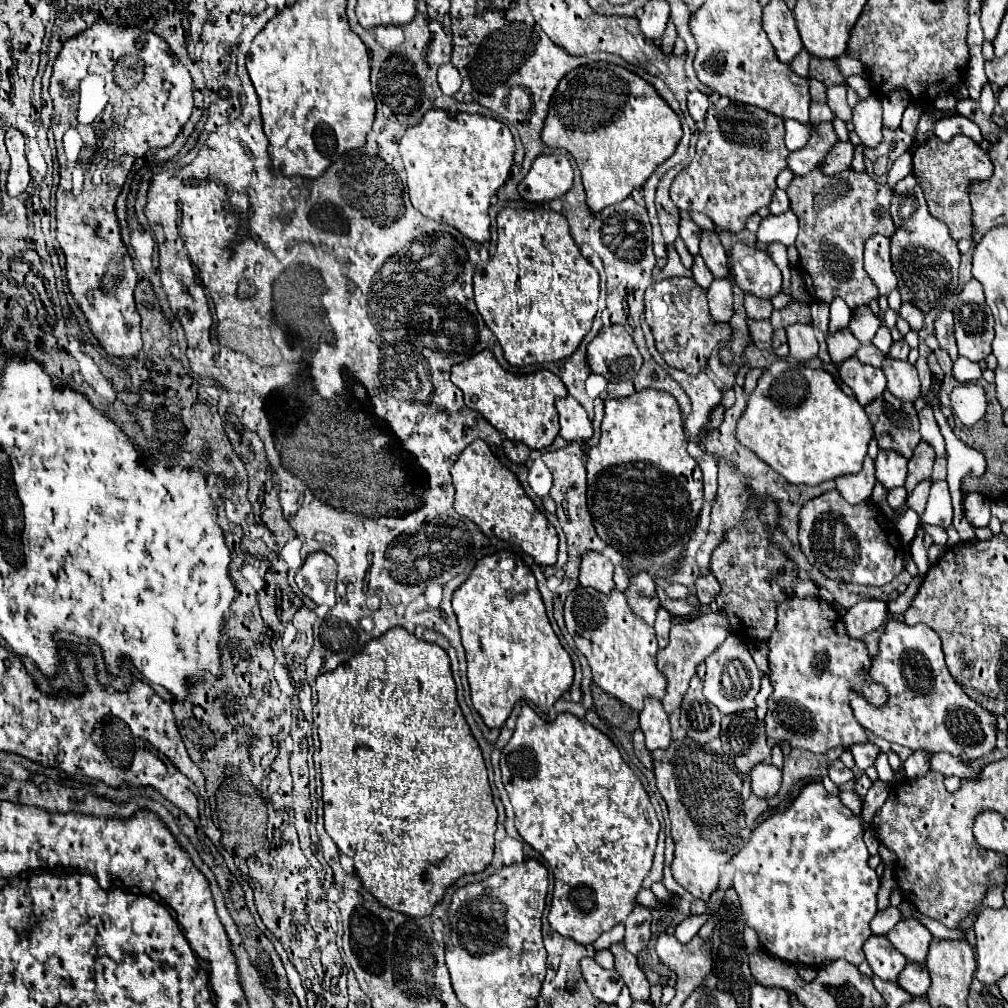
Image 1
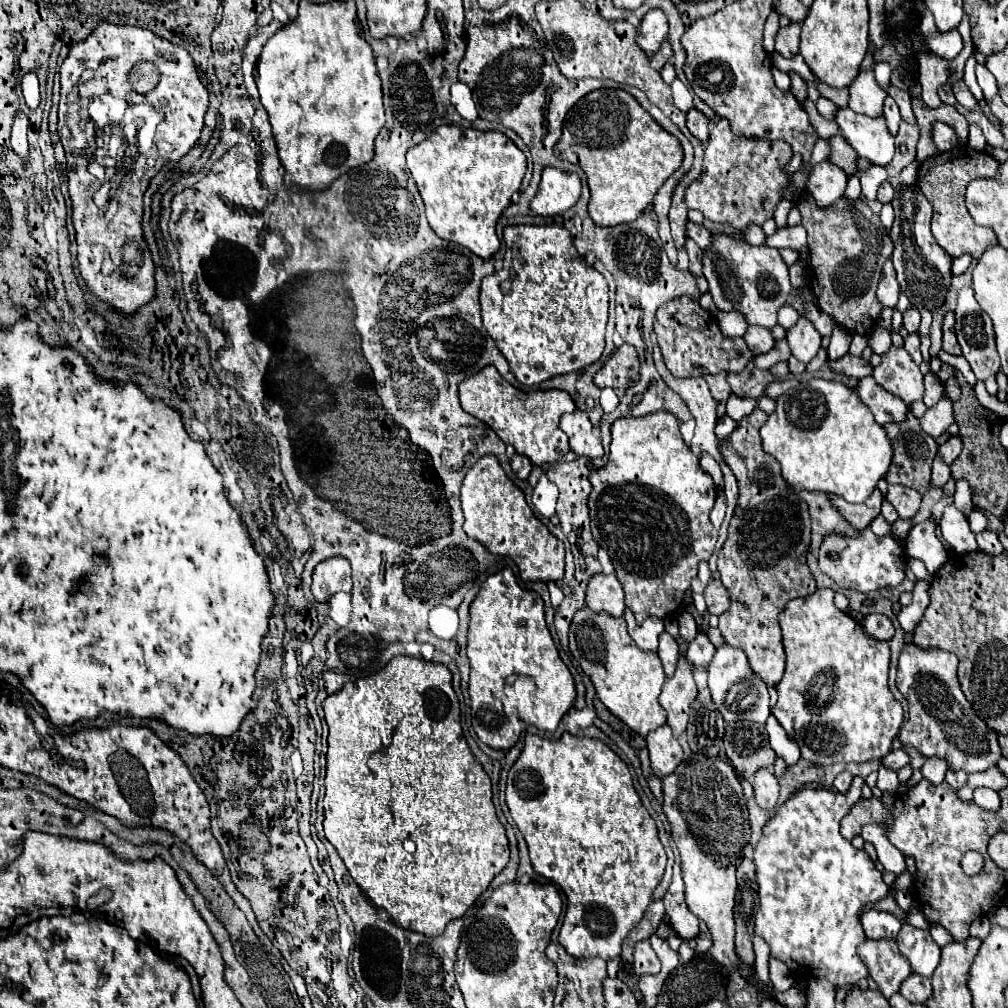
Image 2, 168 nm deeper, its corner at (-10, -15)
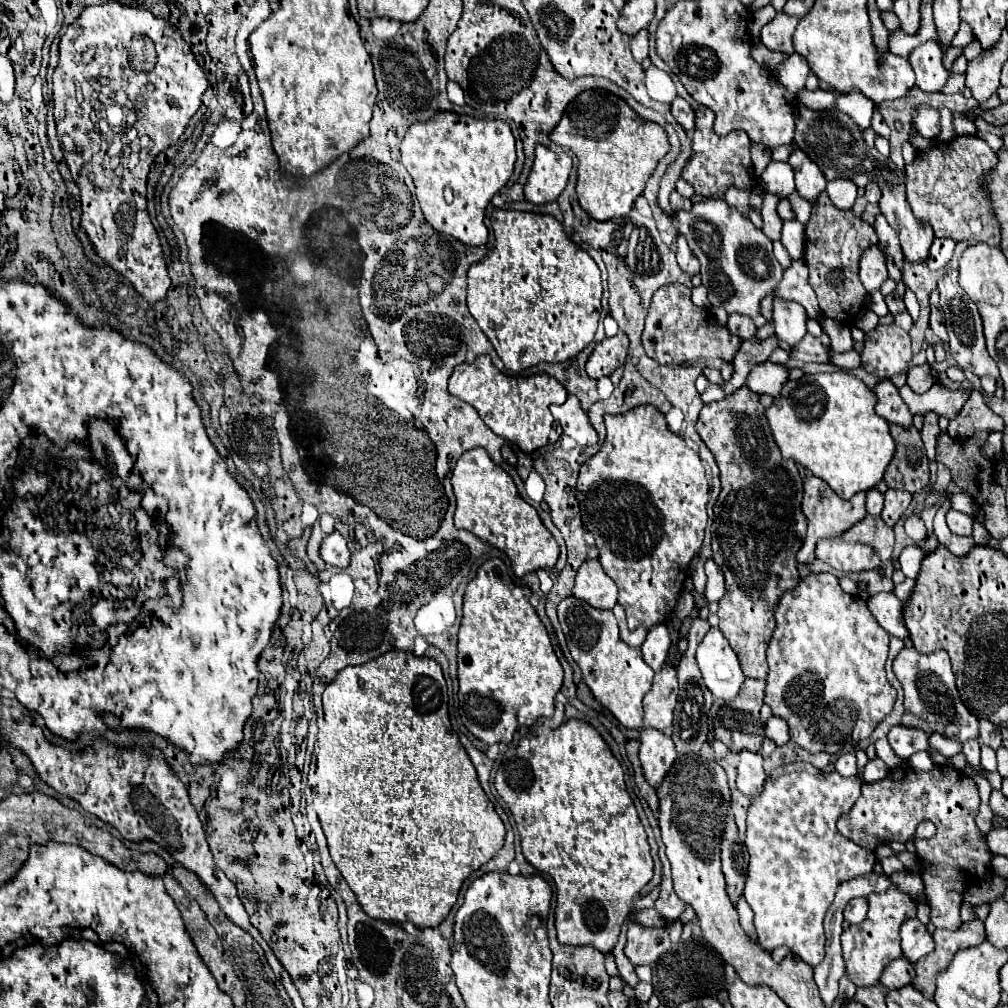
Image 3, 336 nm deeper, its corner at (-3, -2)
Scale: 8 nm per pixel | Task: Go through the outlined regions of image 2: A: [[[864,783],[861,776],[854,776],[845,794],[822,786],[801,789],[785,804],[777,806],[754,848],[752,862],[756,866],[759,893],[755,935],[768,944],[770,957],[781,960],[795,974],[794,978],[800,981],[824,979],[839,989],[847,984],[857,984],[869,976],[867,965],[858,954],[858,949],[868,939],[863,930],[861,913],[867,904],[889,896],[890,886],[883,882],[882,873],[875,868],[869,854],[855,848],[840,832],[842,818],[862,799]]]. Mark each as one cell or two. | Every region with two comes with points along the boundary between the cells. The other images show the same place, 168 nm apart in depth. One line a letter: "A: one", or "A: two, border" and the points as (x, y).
A: one

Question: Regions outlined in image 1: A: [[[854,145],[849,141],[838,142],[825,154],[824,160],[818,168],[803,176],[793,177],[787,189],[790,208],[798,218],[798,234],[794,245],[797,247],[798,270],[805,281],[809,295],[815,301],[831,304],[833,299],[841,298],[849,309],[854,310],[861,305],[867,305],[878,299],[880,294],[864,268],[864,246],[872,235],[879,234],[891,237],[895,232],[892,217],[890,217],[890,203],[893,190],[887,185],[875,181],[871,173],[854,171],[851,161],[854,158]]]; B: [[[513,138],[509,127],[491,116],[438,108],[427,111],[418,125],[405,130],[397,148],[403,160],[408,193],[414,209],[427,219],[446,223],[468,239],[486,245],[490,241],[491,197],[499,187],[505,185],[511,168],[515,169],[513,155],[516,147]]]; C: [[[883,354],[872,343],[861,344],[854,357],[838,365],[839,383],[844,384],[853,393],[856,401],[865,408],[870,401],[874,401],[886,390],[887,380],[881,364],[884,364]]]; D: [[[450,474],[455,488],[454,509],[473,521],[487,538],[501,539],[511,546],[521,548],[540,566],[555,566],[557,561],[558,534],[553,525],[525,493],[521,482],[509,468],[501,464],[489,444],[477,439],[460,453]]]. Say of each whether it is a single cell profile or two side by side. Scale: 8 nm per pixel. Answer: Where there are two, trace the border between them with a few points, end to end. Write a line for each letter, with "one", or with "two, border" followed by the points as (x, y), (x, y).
A: two, border (819, 166), (828, 175), (850, 168)
B: one
C: two, border (854, 357), (863, 363), (880, 368)
D: one

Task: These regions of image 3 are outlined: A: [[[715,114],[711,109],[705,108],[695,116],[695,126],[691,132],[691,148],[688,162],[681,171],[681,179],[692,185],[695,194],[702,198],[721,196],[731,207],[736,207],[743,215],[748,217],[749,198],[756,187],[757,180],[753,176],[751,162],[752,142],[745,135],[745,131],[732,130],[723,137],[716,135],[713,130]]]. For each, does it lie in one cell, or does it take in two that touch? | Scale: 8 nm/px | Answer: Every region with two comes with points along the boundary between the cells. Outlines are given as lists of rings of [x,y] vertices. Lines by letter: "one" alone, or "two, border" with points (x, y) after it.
A: two, border (752, 187), (738, 187), (731, 184), (722, 196)

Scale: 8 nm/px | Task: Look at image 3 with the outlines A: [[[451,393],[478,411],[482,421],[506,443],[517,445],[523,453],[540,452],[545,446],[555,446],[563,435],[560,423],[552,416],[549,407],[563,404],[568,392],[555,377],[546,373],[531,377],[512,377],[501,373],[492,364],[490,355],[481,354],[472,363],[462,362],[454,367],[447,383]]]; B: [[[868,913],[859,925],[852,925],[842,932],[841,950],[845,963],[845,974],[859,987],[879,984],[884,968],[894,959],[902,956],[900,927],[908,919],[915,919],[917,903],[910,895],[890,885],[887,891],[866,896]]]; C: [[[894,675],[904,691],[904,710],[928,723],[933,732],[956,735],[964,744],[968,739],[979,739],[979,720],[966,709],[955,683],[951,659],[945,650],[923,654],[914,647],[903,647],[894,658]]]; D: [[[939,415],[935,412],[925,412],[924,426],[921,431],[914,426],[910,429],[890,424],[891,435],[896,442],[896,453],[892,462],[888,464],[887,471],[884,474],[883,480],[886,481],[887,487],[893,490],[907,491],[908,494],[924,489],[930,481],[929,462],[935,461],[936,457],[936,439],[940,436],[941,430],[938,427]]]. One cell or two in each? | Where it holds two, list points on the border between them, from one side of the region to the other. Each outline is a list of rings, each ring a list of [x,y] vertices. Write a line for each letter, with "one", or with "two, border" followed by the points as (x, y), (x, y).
A: one
B: one
C: one
D: two, border (919, 431), (921, 442), (929, 461)

